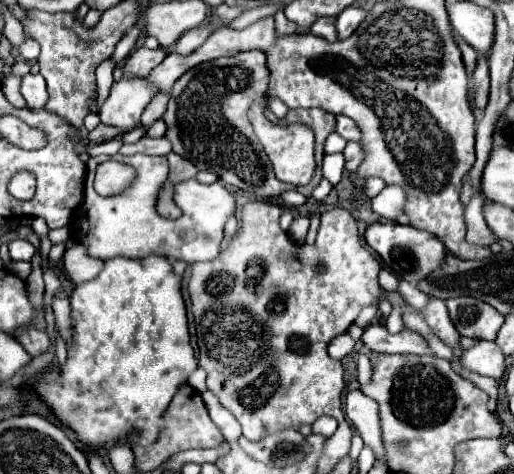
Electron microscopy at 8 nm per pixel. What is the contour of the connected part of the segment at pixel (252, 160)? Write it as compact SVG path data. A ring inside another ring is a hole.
M260 50L240 52L230 58L204 62L176 80L170 92L172 100L168 102L162 120L168 126L166 138L172 142L172 150L192 160L198 170L216 172L220 174L222 182L238 190L264 198L276 198L286 190L292 190L292 186L280 182L274 176L268 156L256 140L250 122L246 122L248 106L258 100L268 88L268 74L266 56ZM236 66L248 70L246 88L240 92L236 92Z

